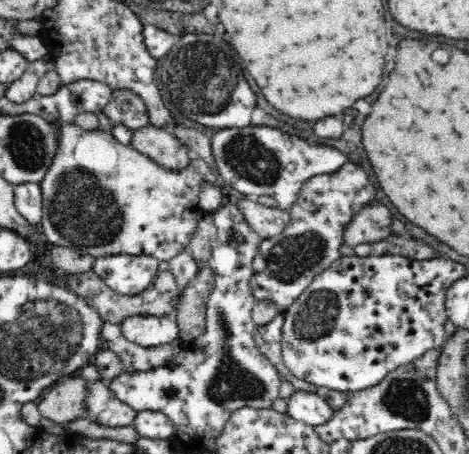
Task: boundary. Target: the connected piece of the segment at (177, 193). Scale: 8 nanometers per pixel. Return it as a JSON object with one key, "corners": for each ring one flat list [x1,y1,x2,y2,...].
{"corners":[[75,122,51,123,58,148,51,167,39,182,43,207,41,230,50,246,73,249,93,258,107,255,130,254,142,260,169,262,177,253,190,244,199,220,205,212,199,205,199,194,203,185,223,188,223,182,213,165,192,154,189,165,182,170,165,169,145,154,124,146,112,134,101,130,84,130]]}

